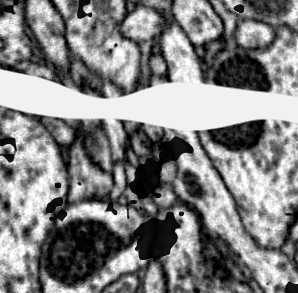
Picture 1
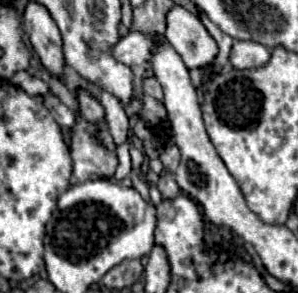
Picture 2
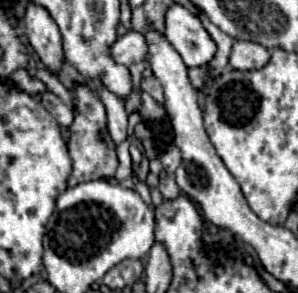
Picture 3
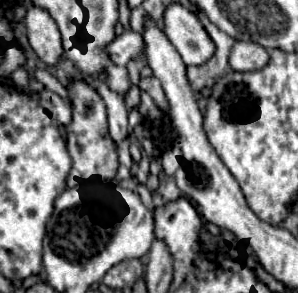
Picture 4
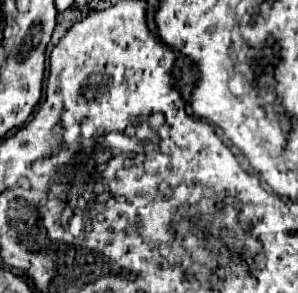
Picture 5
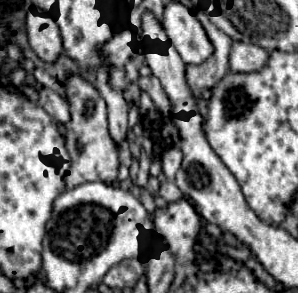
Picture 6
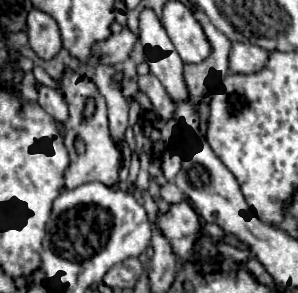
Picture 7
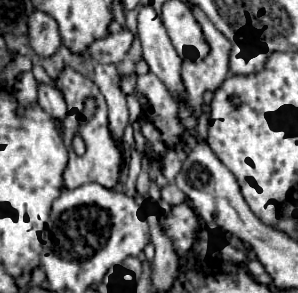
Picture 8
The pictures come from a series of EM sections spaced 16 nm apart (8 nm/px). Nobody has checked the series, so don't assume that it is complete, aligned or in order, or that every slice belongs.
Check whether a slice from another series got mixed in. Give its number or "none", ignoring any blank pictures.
5

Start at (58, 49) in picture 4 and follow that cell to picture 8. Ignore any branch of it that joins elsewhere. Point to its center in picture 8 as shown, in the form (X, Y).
(44, 36)

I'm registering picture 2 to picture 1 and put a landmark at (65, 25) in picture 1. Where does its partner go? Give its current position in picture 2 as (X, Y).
(62, 38)

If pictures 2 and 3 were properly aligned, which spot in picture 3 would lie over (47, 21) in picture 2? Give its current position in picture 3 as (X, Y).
(47, 21)

